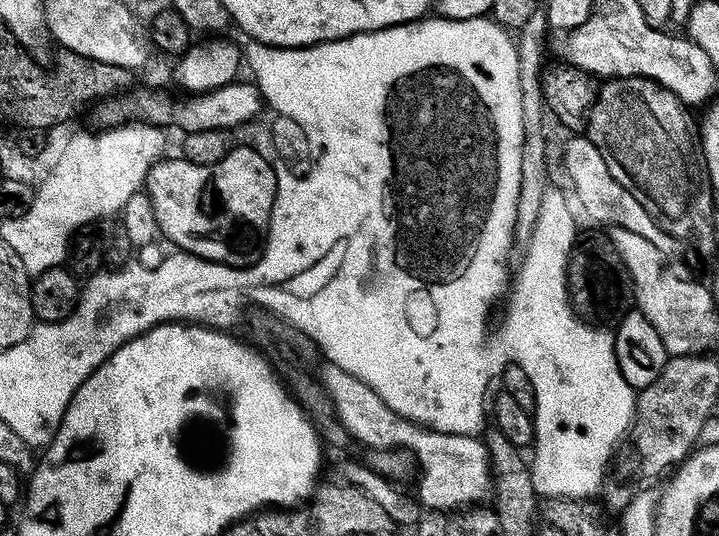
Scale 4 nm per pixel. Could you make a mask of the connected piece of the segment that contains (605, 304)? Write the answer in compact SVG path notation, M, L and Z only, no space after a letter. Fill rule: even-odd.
M589 231L583 238L577 239L572 249L572 255L568 258L568 275L566 277L568 300L572 303L572 311L585 324L612 326L619 321L625 311L624 287L627 289L630 281L621 267L622 254L618 254L611 235L607 231L600 231Z

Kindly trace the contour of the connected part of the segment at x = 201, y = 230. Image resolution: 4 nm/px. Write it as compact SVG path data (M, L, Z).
M234 146L216 164L198 165L183 156L158 160L146 176L144 191L153 203L161 235L174 242L179 251L192 248L205 256L248 263L261 255L268 244L268 227L276 201L276 174L277 169L268 165L262 153Z

